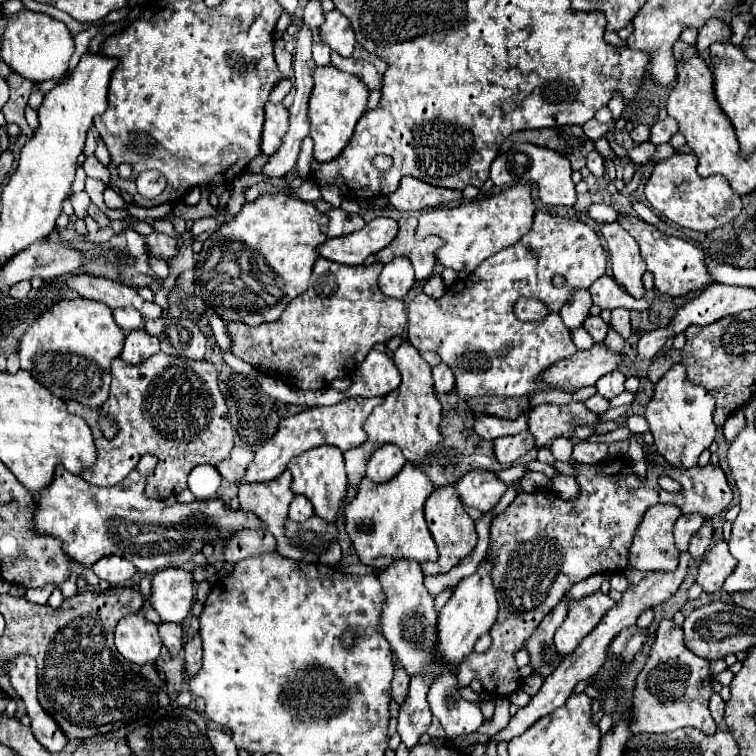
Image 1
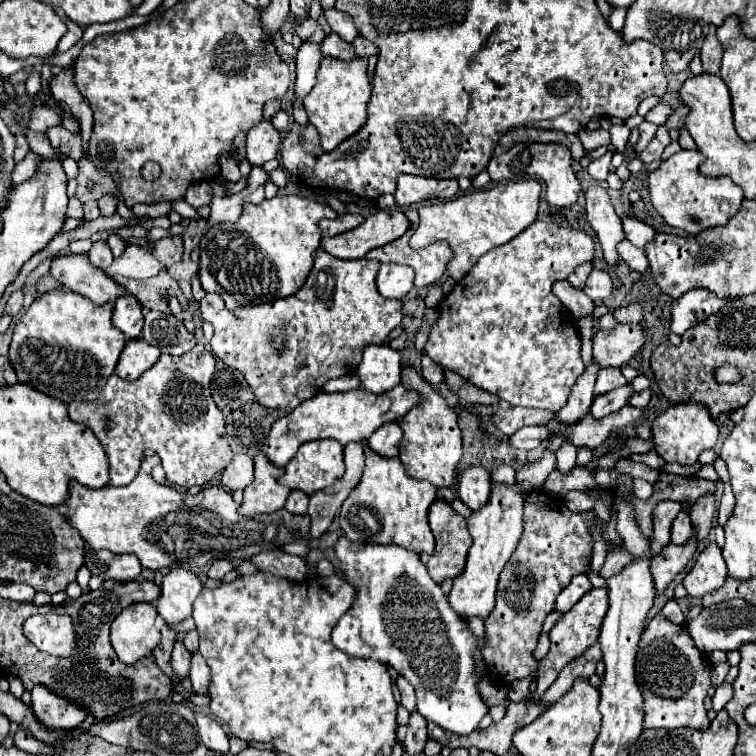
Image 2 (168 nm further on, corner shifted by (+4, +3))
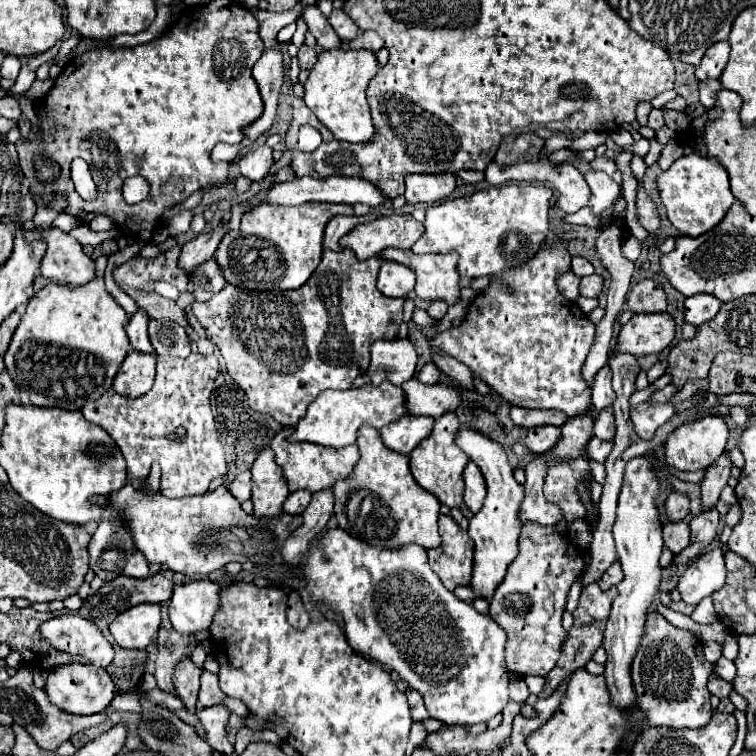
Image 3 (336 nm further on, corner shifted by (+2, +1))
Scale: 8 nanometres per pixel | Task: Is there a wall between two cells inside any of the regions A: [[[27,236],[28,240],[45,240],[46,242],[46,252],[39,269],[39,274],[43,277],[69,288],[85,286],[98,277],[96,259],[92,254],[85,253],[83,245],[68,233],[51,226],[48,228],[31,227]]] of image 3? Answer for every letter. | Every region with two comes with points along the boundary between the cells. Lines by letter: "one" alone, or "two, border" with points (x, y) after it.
A: one

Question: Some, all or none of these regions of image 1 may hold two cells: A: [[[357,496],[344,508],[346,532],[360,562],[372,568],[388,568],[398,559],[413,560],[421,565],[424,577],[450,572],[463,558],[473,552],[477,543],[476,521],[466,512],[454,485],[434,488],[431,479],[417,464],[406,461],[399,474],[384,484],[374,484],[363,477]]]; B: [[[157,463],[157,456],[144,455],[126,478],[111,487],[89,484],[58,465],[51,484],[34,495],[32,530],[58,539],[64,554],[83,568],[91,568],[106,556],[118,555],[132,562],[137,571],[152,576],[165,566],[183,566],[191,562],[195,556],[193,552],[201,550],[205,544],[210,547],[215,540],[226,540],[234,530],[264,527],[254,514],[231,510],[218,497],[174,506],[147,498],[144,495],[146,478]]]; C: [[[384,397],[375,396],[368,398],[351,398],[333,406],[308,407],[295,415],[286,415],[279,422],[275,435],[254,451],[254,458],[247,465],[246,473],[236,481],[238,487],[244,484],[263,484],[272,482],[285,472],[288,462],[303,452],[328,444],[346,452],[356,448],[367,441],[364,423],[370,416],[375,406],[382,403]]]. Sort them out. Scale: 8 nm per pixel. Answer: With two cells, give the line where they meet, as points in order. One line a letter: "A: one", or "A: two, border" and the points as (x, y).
A: two, border (434, 488), (423, 504), (423, 517), (436, 546), (437, 558), (419, 564)
B: one
C: one

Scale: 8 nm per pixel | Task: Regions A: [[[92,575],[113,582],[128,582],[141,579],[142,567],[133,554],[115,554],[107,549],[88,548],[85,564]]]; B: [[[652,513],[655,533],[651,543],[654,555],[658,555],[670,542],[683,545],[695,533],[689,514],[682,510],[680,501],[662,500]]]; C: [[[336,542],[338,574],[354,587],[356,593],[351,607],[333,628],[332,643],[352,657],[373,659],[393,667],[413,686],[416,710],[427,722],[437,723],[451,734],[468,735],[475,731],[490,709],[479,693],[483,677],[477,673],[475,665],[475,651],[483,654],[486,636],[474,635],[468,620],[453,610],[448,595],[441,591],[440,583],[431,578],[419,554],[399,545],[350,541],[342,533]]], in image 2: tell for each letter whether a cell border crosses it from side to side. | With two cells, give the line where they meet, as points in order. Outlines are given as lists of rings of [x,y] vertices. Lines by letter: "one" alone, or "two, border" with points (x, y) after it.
A: one
B: two, border (682, 510), (672, 520), (670, 525), (670, 541)
C: one

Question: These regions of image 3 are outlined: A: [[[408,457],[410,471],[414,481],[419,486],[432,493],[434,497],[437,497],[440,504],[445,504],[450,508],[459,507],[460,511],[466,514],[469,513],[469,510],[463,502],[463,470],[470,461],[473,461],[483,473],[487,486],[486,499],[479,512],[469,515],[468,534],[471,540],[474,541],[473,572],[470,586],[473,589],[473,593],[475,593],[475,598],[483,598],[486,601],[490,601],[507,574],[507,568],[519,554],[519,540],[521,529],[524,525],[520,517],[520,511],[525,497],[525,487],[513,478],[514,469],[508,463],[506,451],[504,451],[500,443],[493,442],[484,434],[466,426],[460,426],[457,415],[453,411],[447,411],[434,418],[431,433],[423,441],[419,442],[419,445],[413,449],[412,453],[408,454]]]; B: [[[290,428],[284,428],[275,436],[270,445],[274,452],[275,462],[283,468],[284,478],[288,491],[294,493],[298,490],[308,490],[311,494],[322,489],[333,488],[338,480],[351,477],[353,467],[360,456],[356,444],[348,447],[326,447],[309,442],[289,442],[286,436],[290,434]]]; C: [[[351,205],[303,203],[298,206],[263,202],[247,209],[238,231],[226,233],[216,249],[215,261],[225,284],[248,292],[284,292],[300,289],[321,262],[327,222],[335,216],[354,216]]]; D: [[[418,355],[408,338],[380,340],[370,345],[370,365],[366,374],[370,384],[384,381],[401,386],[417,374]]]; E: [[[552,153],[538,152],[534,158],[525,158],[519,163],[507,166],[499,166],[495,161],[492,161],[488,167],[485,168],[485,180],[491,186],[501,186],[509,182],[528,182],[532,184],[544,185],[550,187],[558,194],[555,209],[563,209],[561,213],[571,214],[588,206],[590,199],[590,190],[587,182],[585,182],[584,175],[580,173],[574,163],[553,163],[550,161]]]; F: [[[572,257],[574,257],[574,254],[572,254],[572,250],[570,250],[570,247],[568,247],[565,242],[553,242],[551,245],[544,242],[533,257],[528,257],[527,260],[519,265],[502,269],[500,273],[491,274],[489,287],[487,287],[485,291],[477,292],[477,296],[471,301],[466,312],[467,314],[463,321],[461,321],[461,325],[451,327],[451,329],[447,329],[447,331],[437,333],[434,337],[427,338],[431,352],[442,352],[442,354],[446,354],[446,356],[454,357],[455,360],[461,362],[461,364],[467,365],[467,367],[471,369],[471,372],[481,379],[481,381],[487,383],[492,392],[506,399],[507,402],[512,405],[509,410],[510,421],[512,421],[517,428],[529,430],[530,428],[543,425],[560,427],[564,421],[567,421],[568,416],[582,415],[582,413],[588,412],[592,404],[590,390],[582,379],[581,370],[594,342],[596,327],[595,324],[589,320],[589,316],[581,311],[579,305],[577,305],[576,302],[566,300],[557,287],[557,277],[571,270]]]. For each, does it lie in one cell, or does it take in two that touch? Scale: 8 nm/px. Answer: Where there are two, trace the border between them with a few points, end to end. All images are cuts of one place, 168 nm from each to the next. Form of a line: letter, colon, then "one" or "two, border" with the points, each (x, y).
A: two, border (459, 425), (455, 442), (470, 460)
B: one
C: one
D: one
E: one
F: two, border (512, 406), (561, 410), (567, 416)

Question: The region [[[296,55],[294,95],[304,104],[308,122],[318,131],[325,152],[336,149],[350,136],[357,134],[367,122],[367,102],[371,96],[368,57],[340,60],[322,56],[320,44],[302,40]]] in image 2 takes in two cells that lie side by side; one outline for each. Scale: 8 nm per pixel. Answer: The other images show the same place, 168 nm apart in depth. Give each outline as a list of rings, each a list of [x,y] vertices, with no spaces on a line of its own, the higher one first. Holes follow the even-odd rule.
[[[302,40],[301,47],[296,55],[296,80],[294,81],[294,95],[297,99],[306,98],[312,87],[315,86],[316,74],[322,52],[320,44],[310,40]]]
[[[322,56],[316,74],[315,86],[309,91],[304,104],[308,122],[318,131],[321,148],[325,152],[336,149],[350,136],[357,134],[367,122],[367,102],[371,96],[371,82],[368,77],[368,57],[340,60]]]

